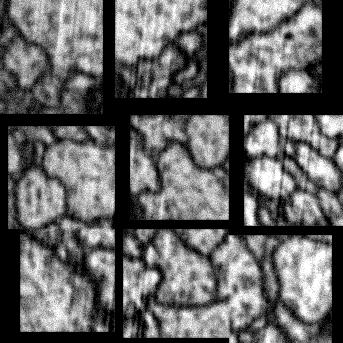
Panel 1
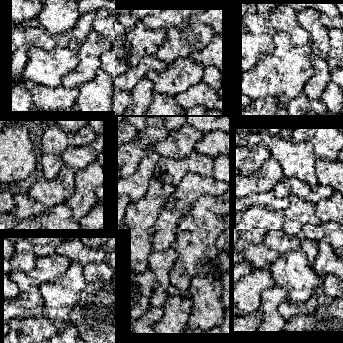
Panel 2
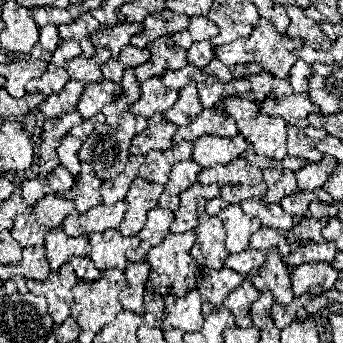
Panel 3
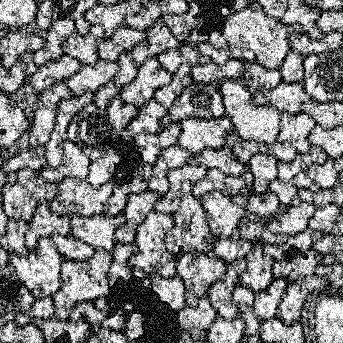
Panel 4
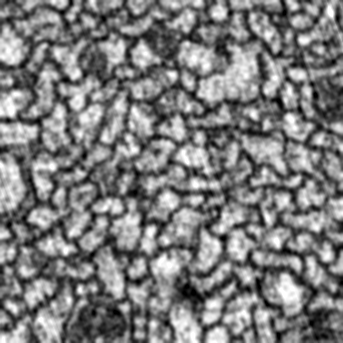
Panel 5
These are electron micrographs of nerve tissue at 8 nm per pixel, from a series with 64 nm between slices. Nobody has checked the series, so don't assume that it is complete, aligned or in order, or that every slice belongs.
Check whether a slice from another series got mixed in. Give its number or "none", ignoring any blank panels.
1

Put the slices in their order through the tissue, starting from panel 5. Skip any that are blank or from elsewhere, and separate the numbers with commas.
5, 2, 3, 4

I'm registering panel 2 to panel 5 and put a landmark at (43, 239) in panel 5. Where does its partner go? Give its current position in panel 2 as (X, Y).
(44, 215)

